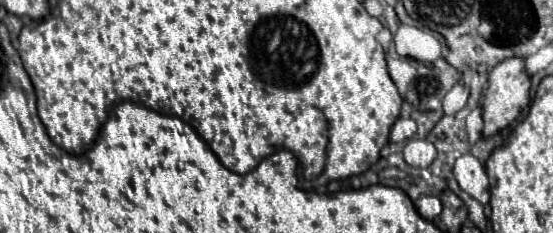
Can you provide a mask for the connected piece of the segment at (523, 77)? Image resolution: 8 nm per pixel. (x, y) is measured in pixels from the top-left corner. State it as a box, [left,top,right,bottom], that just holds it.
[483,57,531,137]

